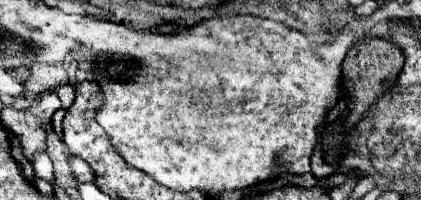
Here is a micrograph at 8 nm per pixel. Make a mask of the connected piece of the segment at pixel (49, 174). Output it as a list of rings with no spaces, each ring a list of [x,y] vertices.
[[[45,151],[35,153],[35,155],[33,155],[33,159],[31,159],[31,165],[33,165],[33,169],[35,169],[35,175],[37,175],[37,177],[47,179],[47,181],[51,181],[51,179],[53,179],[53,165],[51,165],[51,159],[47,157],[47,153],[45,153]]]

